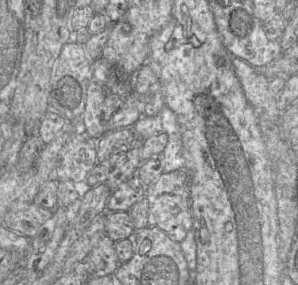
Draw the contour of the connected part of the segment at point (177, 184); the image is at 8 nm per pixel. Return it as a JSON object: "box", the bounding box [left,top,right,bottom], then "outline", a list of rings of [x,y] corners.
{"box":[145,170,193,243],"outline":[[[186,170],[162,173],[153,184],[147,186],[145,197],[149,203],[148,227],[157,227],[172,240],[181,243],[193,229],[190,179]]]}

